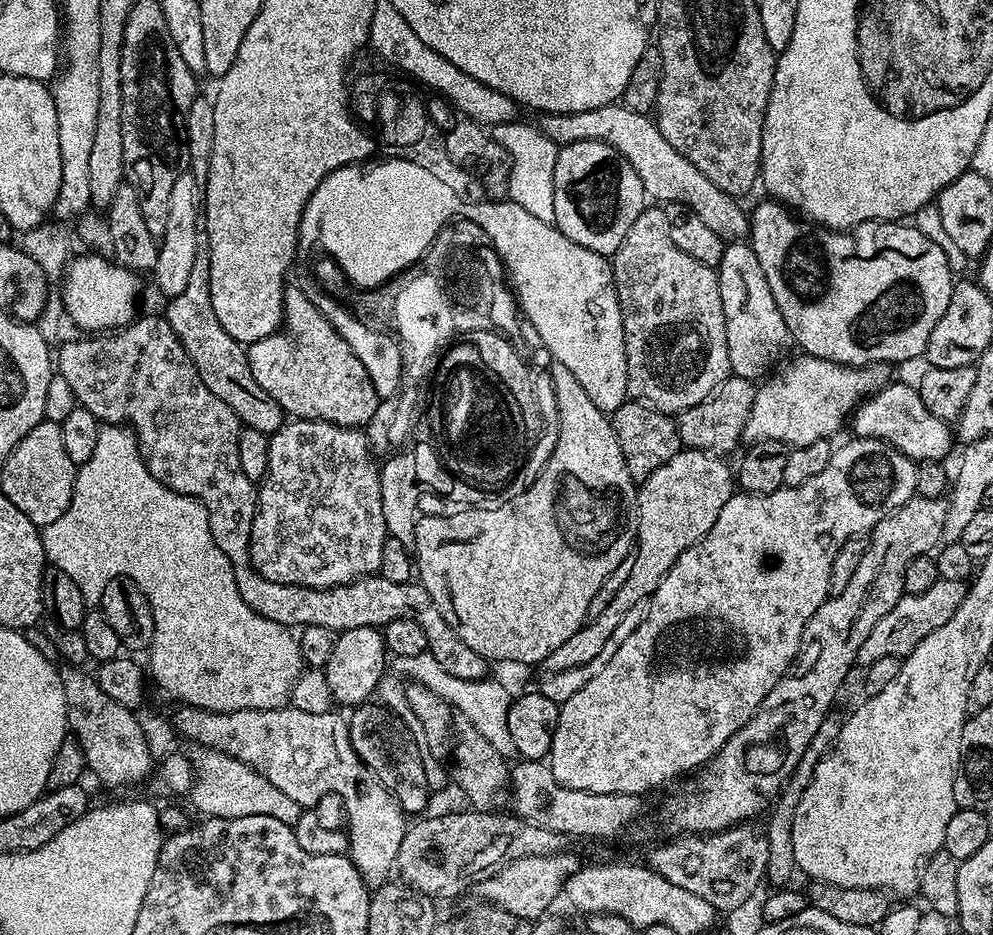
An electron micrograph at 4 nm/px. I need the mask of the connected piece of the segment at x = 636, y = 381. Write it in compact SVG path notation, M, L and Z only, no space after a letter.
M646 206L640 211L638 218L634 218L634 226L630 226L622 246L618 246L618 250L612 253L610 263L612 265L612 281L616 287L616 297L622 310L629 397L651 404L659 412L669 414L679 414L686 411L690 406L698 406L721 382L728 379L732 371L730 354L726 350L726 314L722 310L722 290L718 286L717 269L702 266L702 262L690 258L690 254L686 254L683 250L678 250L678 246L674 246L674 241L670 238L670 225L666 222L664 208L660 206Z

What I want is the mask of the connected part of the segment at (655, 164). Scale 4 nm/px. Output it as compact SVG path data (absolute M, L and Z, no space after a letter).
M619 103L607 104L585 112L549 112L539 117L538 127L556 145L573 144L579 140L605 140L612 144L624 157L630 166L642 178L645 197L656 202L669 204L685 204L714 230L725 242L740 242L749 235L750 216L747 211L740 209L741 201L735 196L726 194L690 162L658 130L655 119L651 115L635 112L621 106Z

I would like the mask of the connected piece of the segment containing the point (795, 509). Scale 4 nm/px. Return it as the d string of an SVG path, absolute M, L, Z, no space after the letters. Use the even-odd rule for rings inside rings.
M856 436L851 439L833 451L830 462L826 462L826 470L822 470L822 474L814 474L814 478L810 478L810 482L802 482L802 486L779 488L769 496L734 494L730 502L722 506L722 514L718 514L714 526L710 526L708 533L694 546L690 546L690 550L686 550L678 558L678 562L674 562L674 566L670 566L666 578L662 578L658 590L648 600L648 616L642 622L642 626L638 626L638 630L634 630L634 634L630 634L630 638L626 638L626 642L618 646L614 658L610 658L610 662L606 662L606 666L602 666L602 670L594 674L594 678L590 678L590 682L586 682L586 686L582 686L578 694L574 694L574 698L560 705L560 717L554 730L554 742L550 753L550 767L558 783L567 788L586 790L594 794L630 794L643 797L644 792L662 787L667 780L672 780L683 772L692 774L703 768L718 754L718 750L722 750L722 746L726 746L726 742L734 733L746 726L746 722L750 722L752 715L762 706L766 694L774 690L774 686L795 660L806 622L810 622L818 606L822 606L828 599L830 566L842 545L857 535L856 520L864 516L865 529L871 530L878 522L882 522L882 518L898 511L906 501L917 495L917 461L911 460L885 440L875 440L869 436ZM703 620L708 624L721 624L728 631L729 646L736 652L704 652L703 642L696 640L700 636L699 630L692 628L688 632L688 624L700 624Z

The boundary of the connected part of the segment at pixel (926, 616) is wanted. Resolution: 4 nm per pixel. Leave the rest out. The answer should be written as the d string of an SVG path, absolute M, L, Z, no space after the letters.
M939 579L934 582L934 586L930 586L930 590L926 590L922 594L901 596L900 601L894 606L894 610L890 610L890 614L878 618L874 630L870 630L866 642L862 642L862 646L858 650L857 661L861 665L867 666L873 664L878 658L909 656L914 650L914 646L918 646L918 642L922 642L922 638L926 638L926 634L934 634L934 630L938 630L938 626L942 626L945 622L950 622L950 618L954 618L958 606L962 606L962 598L966 598L967 593L968 584L964 580Z

